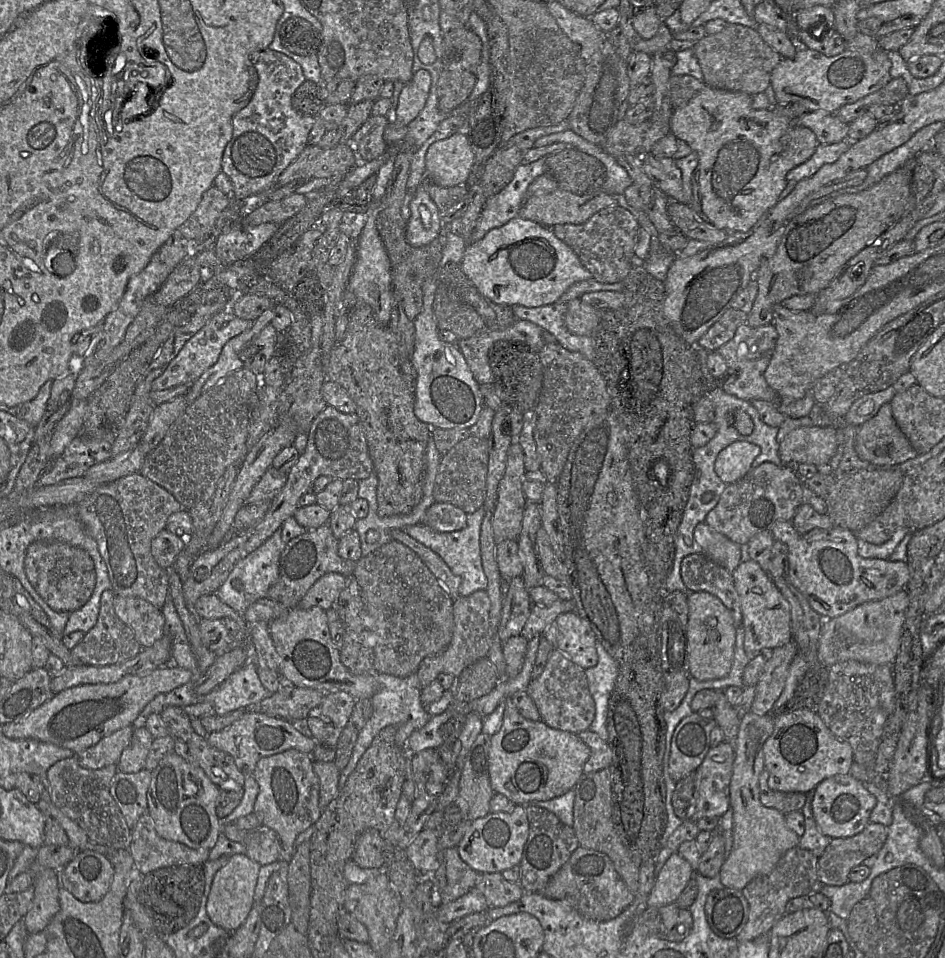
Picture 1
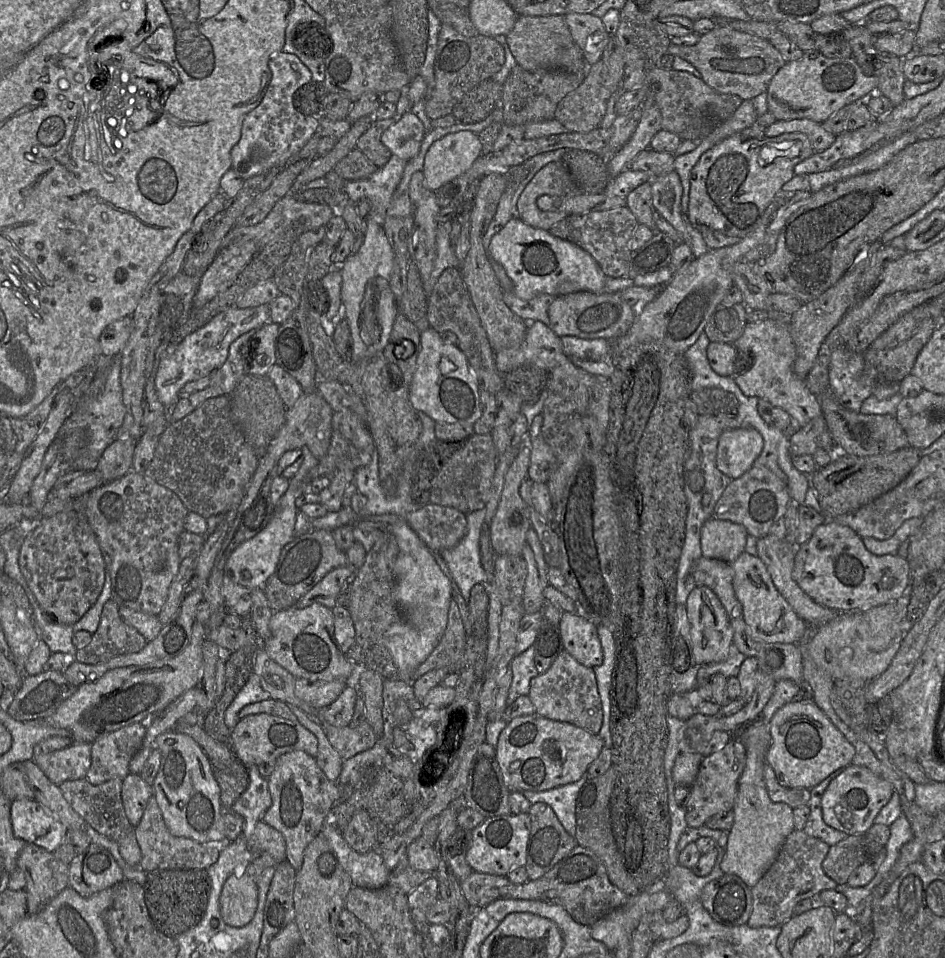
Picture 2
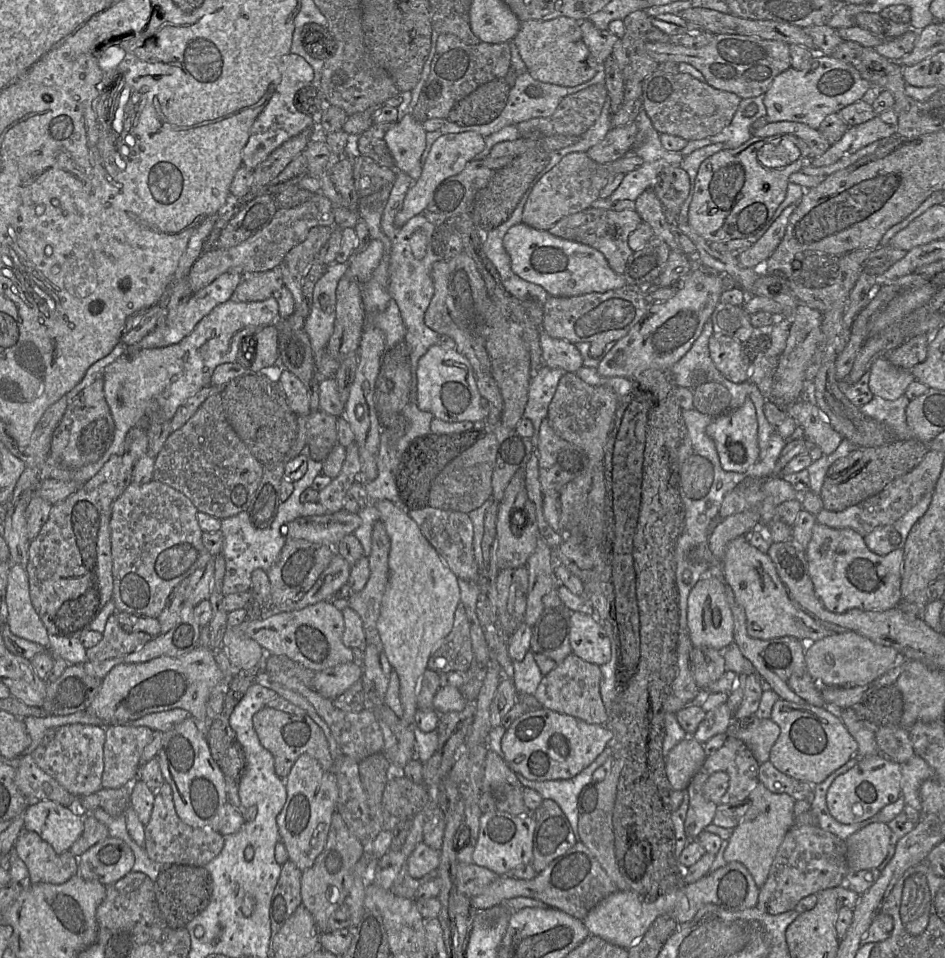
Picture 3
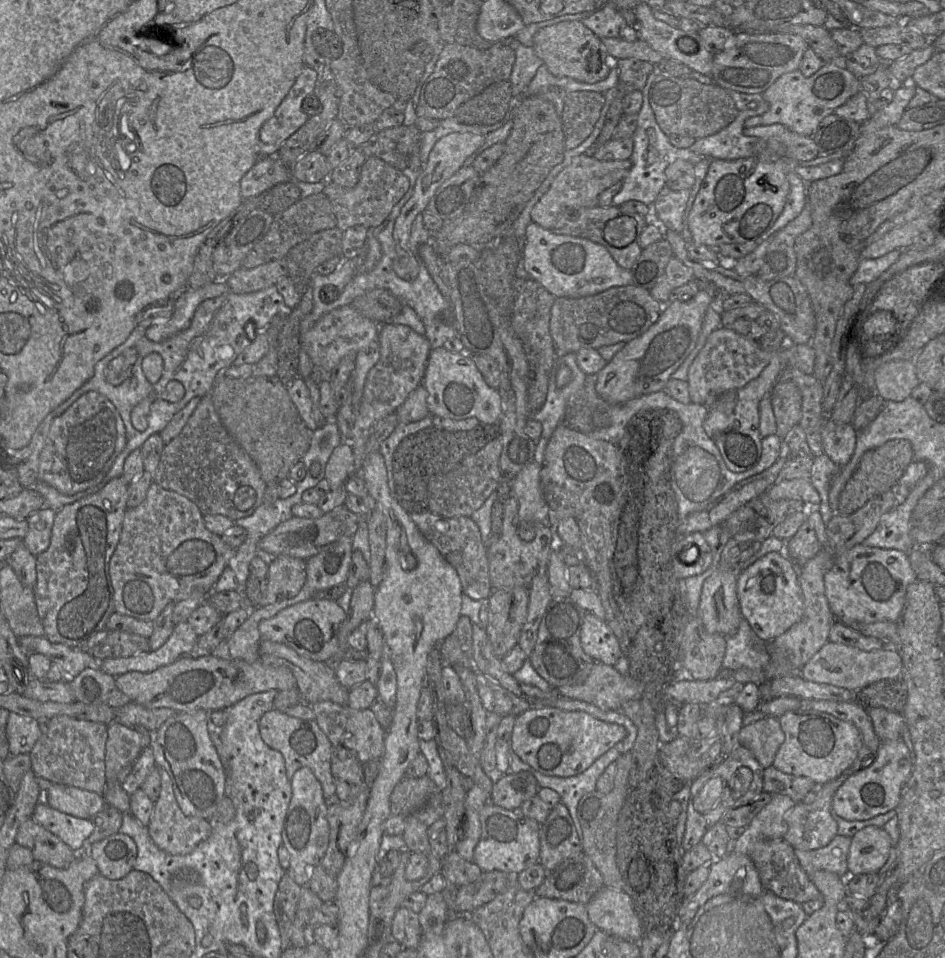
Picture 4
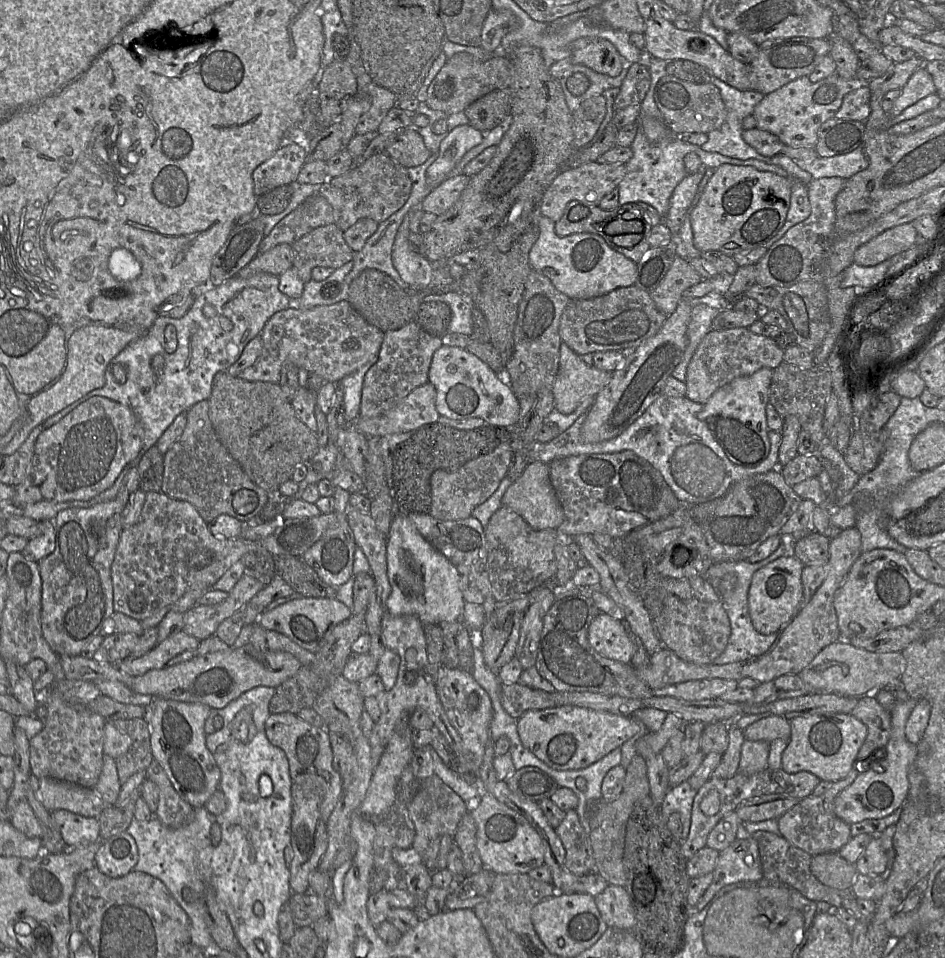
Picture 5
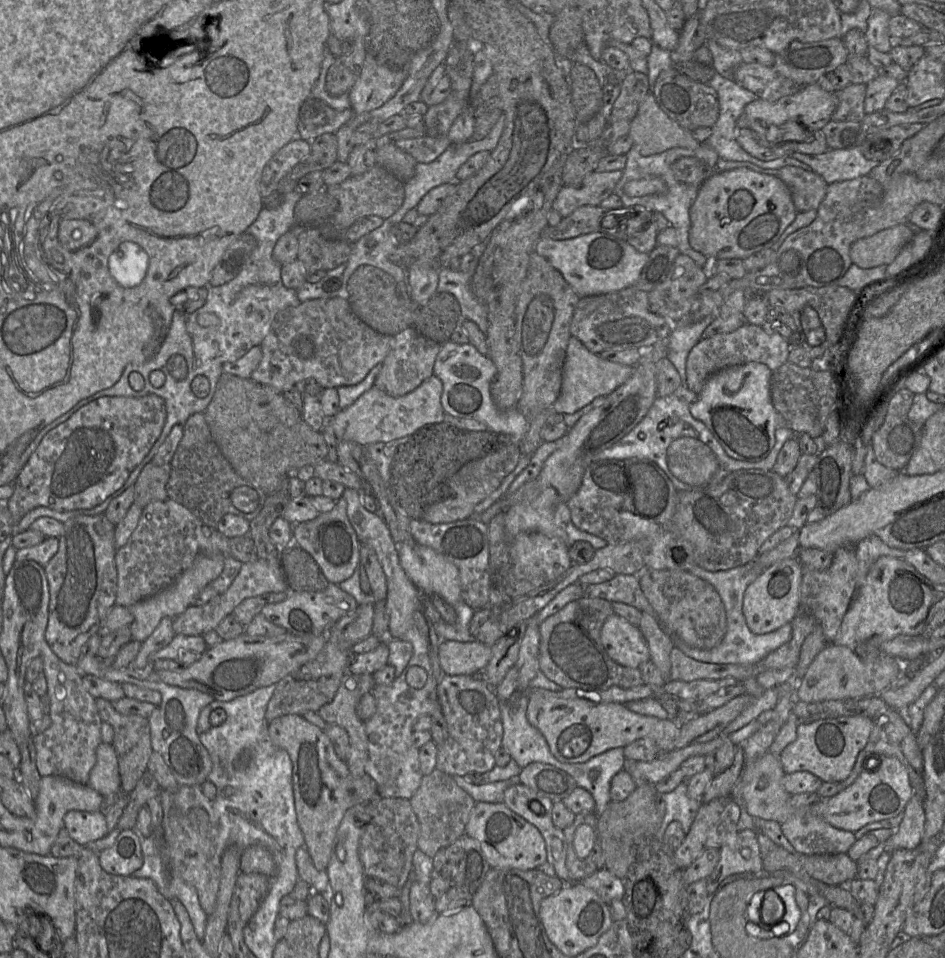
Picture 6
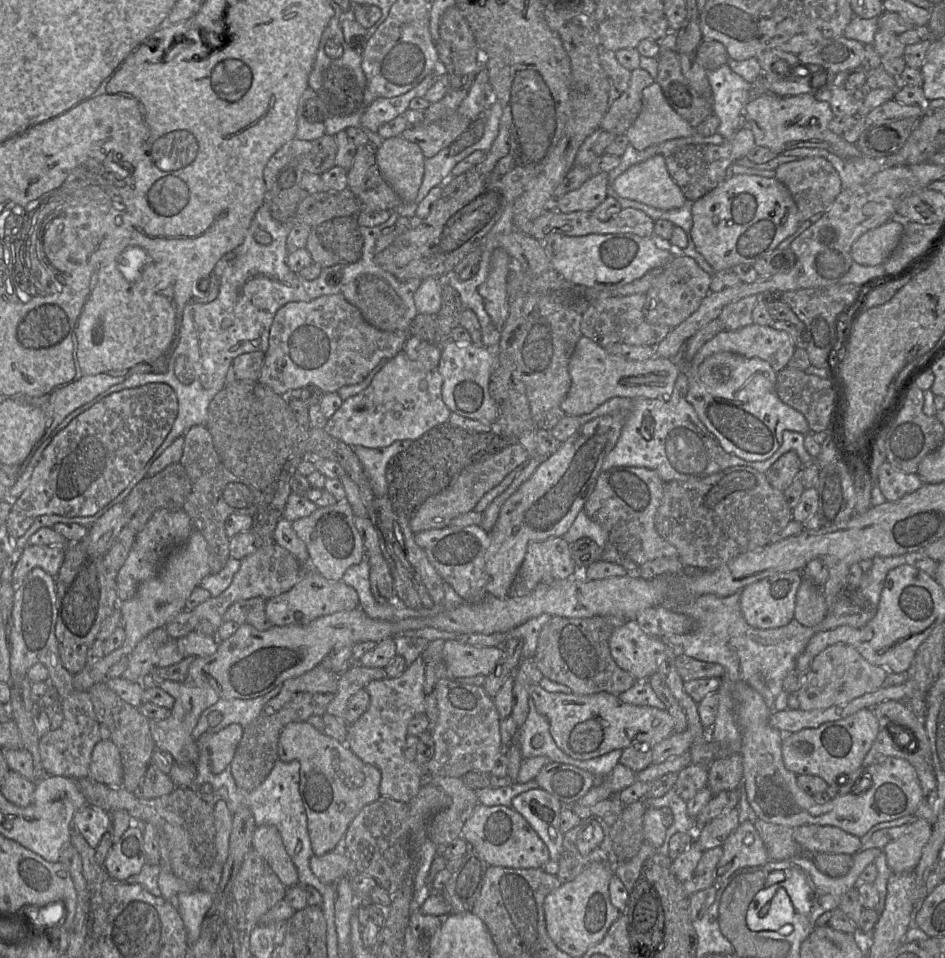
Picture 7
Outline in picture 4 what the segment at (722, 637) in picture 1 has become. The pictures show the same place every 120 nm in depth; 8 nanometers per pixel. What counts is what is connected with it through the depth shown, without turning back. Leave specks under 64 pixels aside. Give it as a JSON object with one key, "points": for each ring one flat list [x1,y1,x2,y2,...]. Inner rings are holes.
{"points":[[717,569,703,583,698,615,708,632,719,633,727,637,737,630,742,617,737,596,737,576,738,572,731,569]]}

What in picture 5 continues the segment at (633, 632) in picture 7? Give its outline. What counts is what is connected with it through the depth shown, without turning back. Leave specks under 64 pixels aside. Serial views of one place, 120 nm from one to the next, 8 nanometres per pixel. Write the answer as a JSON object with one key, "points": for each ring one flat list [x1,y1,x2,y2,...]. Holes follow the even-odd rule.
{"points":[[599,613,589,625,587,638,591,647,600,655,630,664,635,641,624,621]]}

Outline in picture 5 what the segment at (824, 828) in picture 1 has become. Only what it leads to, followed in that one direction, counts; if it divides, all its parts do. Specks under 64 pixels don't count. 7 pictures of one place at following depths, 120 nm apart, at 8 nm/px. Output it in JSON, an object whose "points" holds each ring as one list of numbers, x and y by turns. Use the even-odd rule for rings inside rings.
{"points":[[907,699,896,702,891,709,891,735,883,752,869,760,869,765,863,769,855,780,842,790,834,800,835,815,847,824,859,823,867,819,881,819,901,808,909,793,909,771,916,758,916,745,909,742,905,736,907,719,918,700]]}

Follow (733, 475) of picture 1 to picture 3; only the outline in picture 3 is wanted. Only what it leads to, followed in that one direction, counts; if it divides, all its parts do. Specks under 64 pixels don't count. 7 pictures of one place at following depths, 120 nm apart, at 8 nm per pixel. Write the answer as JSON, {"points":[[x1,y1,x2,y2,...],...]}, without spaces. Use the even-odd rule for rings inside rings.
{"points":[[750,398,739,408,715,417,706,427,706,433,716,446,724,470,745,473,758,461,758,422,755,406]]}

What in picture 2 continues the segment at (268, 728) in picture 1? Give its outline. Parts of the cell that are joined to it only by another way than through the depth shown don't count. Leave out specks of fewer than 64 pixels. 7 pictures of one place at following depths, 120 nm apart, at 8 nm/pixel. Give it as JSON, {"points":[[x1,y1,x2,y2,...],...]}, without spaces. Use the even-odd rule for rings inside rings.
{"points":[[259,713,240,719,236,727,230,732,230,747,245,767,256,766,262,777,268,778,275,768,277,759,289,752,304,751,316,757,318,752,317,737,302,726,298,720]]}

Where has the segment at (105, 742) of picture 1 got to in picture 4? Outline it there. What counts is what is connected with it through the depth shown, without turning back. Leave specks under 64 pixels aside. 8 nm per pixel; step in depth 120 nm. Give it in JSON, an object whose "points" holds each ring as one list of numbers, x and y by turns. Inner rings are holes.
{"points":[[116,721,109,723,104,758,106,782,118,780,119,772,125,767,133,766,141,752,140,733]]}

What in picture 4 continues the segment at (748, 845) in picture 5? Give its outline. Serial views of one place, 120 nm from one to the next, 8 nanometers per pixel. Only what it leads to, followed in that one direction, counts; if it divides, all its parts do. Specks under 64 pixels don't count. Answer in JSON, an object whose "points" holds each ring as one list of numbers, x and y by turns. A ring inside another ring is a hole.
{"points":[[729,852,721,858,714,859,709,864,709,869,709,875,703,885,695,893,684,898,678,911,677,923,683,923,692,919,698,909,716,895,758,896,765,890,762,886,757,868,751,857,747,854]]}

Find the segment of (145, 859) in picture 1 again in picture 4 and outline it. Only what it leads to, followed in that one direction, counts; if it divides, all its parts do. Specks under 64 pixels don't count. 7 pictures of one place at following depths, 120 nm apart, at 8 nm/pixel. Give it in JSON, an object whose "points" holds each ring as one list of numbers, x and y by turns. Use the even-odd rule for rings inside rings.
{"points":[[157,767,157,769,161,778,161,790,147,825,149,835,158,848,164,852,171,855,187,855,210,836,212,824,199,817,186,816,177,803,168,773,163,768]]}

